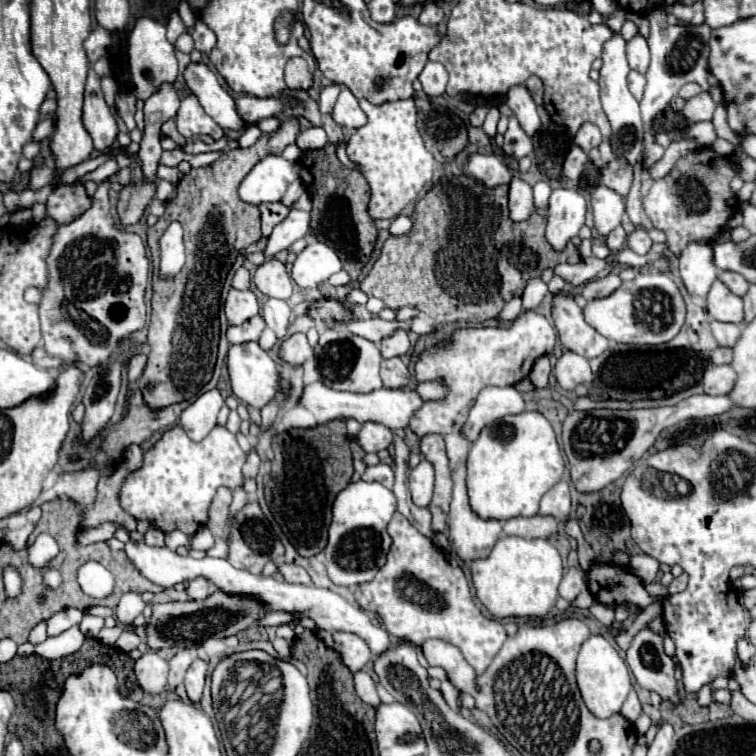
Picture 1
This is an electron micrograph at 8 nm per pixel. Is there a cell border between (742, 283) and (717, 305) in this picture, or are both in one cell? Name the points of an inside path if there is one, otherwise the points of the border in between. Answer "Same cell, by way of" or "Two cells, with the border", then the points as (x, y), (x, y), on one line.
Two cells, with the border (718, 279), (720, 279), (728, 287), (728, 290), (730, 290), (730, 292), (733, 292), (736, 296), (743, 297)

